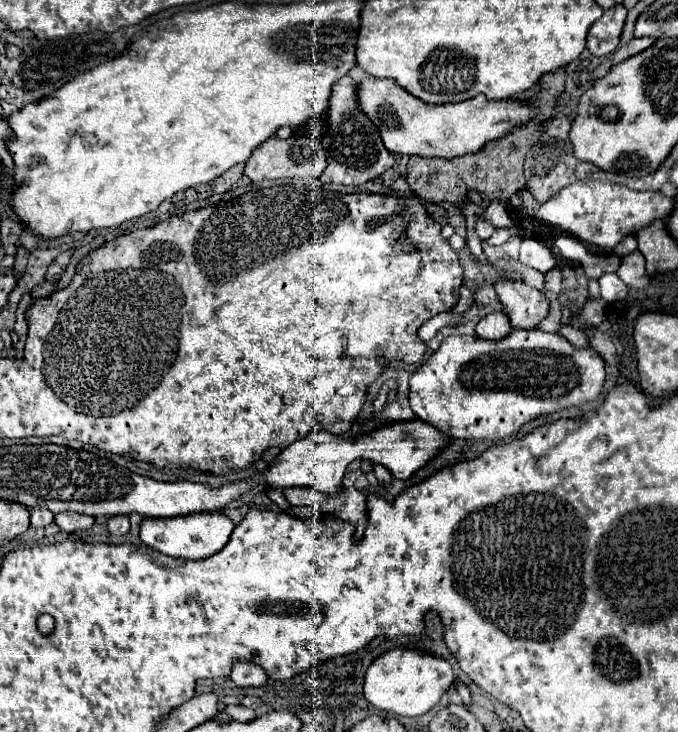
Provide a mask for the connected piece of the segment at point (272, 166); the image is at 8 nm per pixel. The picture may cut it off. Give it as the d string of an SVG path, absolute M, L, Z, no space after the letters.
M270 136L268 142L262 142L252 156L246 162L244 174L252 182L262 182L262 180L288 180L288 178L318 178L326 168L326 154L324 148L318 140L312 140L308 136L298 140L280 140L278 136Z

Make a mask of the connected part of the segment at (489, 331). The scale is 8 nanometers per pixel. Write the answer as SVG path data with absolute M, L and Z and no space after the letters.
M490 312L476 324L476 334L486 340L502 340L512 330L508 318L502 312Z

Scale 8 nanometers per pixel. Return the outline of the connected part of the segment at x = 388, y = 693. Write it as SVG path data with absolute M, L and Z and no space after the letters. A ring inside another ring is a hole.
M394 648L382 654L378 660L374 660L372 666L366 670L364 696L378 710L396 716L422 716L438 704L442 694L452 684L454 684L454 672L446 660L416 650Z

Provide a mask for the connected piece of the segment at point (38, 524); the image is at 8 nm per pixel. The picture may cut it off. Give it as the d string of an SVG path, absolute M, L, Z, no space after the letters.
M32 508L30 514L32 514L30 516L30 526L34 526L34 528L44 528L50 522L54 522L54 514L48 512L46 508Z

